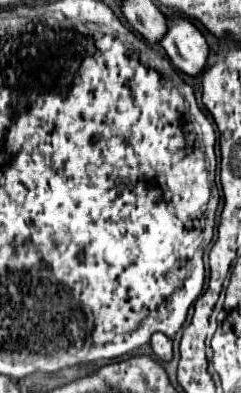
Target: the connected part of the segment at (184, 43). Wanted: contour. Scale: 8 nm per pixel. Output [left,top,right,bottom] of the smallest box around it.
[161,19,209,77]

